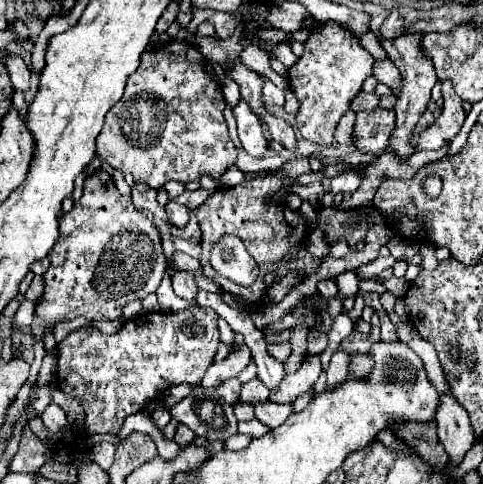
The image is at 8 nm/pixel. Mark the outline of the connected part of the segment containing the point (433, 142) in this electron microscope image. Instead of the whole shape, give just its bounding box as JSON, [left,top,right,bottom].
[417,80,465,150]

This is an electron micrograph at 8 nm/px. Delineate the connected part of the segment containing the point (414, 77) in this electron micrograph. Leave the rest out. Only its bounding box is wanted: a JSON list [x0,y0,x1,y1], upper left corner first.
[381,34,437,162]

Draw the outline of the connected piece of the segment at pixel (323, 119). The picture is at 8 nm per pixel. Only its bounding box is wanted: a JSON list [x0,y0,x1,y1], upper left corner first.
[289,22,373,144]

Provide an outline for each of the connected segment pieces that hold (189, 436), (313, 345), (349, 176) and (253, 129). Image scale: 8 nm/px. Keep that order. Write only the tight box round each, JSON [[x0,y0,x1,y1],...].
[[173,424,195,446],[306,331,328,357],[331,164,365,194],[233,100,269,158]]

